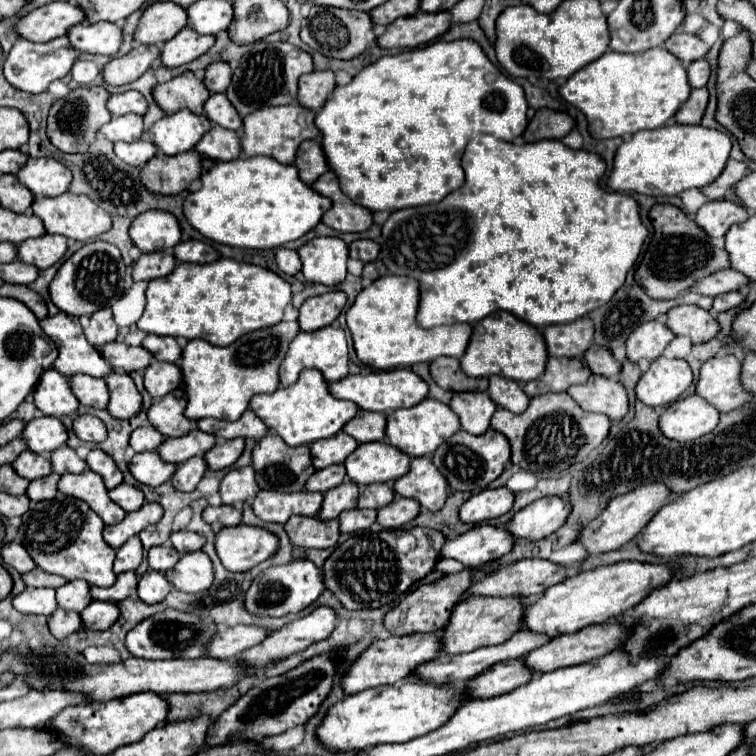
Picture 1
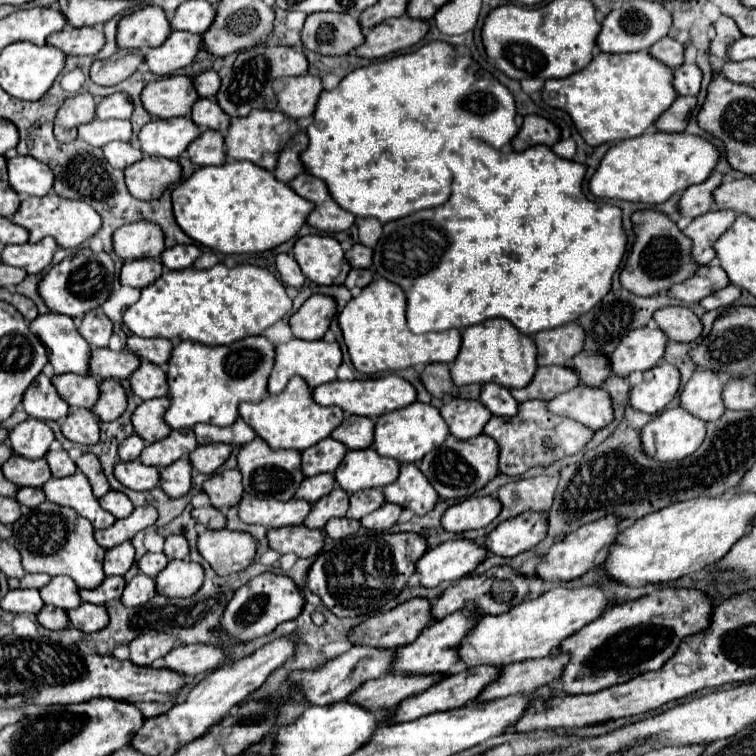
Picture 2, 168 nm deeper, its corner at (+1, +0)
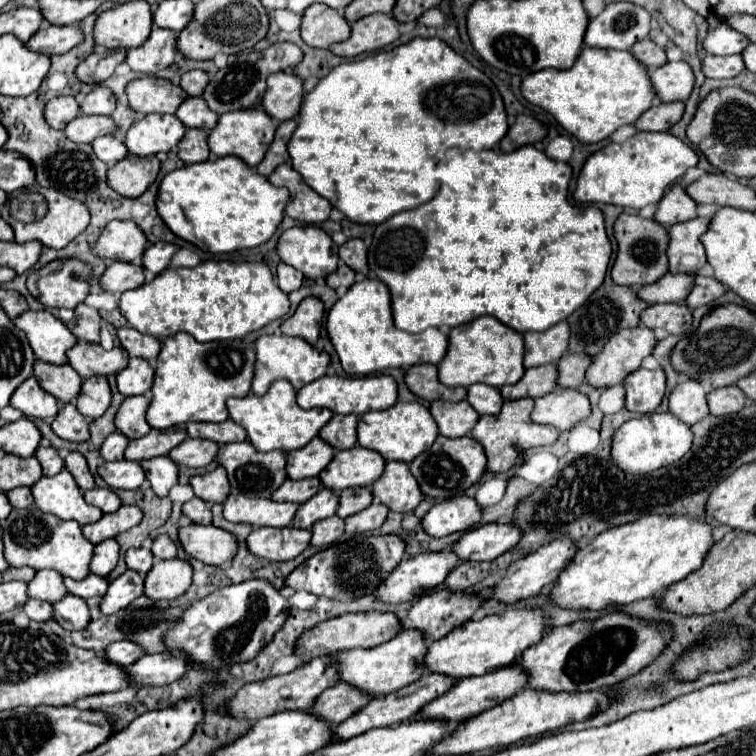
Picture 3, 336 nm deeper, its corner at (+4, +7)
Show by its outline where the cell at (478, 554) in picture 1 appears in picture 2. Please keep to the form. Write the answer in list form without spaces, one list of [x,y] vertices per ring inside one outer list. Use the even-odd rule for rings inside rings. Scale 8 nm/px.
[[[447,540],[423,554],[417,564],[417,572],[421,574],[421,584],[433,588],[443,580],[451,582],[471,574],[483,558],[487,558],[487,550],[475,540]]]

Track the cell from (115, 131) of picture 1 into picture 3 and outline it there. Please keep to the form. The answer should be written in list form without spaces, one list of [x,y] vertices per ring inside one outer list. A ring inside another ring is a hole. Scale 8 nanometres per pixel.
[[[78,115],[72,119],[64,133],[74,143],[92,143],[100,135],[108,135],[114,131],[114,121],[102,115]]]

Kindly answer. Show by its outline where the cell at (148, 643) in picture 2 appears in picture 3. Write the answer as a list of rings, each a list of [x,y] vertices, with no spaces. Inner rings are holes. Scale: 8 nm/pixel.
[[[118,641],[118,643],[112,643],[112,645],[108,645],[104,649],[106,661],[112,661],[112,663],[116,663],[120,667],[132,665],[142,655],[144,655],[144,651],[140,649],[140,645],[136,645],[132,641]]]

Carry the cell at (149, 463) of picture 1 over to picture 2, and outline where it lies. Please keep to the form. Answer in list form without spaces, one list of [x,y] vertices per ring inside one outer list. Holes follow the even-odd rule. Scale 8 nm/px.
[[[141,460],[119,462],[115,466],[115,478],[131,490],[151,490],[159,484],[159,468],[145,466]]]

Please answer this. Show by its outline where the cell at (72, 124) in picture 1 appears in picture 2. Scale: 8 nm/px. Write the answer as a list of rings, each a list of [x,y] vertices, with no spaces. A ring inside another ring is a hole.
[[[89,92],[75,94],[67,98],[61,108],[57,110],[57,128],[55,128],[55,138],[63,144],[73,142],[77,138],[77,128],[79,124],[91,122],[95,118],[95,96]]]

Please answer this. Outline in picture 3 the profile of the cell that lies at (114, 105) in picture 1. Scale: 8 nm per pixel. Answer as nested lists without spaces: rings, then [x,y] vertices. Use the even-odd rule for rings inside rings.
[[[96,85],[80,103],[80,111],[84,115],[110,115],[110,109],[116,109],[116,99],[114,93],[104,85]]]

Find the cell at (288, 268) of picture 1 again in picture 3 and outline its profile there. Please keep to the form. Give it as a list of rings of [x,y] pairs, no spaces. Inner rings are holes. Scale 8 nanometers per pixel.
[[[280,263],[280,265],[278,265],[276,277],[278,277],[278,287],[280,287],[284,293],[292,293],[292,291],[300,289],[302,279],[304,279],[304,275],[302,275],[298,269],[294,269],[294,267],[286,265],[286,263]]]

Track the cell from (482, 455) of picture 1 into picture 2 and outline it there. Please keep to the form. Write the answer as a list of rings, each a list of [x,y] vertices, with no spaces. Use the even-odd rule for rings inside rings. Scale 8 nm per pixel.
[[[483,434],[469,440],[457,440],[455,436],[447,436],[439,448],[429,452],[421,460],[419,468],[443,500],[465,500],[479,492],[499,474],[499,444],[495,444],[491,436]]]

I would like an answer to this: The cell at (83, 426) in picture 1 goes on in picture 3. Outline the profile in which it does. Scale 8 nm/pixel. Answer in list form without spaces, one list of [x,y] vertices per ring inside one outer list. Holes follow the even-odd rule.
[[[66,403],[58,411],[58,415],[52,421],[52,431],[60,439],[76,441],[76,443],[82,443],[82,441],[86,441],[90,437],[88,425],[84,423],[84,417],[78,413],[78,409],[76,409],[74,403]]]

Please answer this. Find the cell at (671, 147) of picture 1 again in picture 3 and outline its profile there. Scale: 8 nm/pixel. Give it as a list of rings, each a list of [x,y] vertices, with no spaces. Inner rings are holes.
[[[640,131],[634,137],[626,139],[624,143],[610,143],[604,149],[590,155],[578,175],[572,197],[578,203],[608,203],[608,205],[616,205],[622,209],[640,211],[646,205],[658,203],[662,199],[666,187],[670,183],[682,179],[684,167],[696,167],[696,163],[698,163],[698,155],[694,153],[694,149],[690,145],[686,145],[684,141],[680,141],[678,137],[674,137],[670,133],[642,133]]]

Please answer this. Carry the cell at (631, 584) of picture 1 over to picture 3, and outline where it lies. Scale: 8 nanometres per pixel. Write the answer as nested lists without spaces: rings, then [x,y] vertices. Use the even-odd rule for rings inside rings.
[[[506,609],[502,615],[490,615],[482,621],[466,621],[446,637],[430,643],[424,665],[430,673],[448,675],[452,679],[484,675],[500,667],[510,667],[520,661],[524,649],[542,639],[544,627],[546,617],[540,609]]]

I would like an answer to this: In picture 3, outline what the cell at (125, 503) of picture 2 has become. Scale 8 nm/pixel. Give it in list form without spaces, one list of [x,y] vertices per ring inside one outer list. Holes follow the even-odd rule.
[[[94,487],[92,491],[86,491],[84,501],[88,505],[98,507],[102,513],[114,513],[122,505],[122,501],[118,499],[118,495],[112,489],[100,489],[100,487]]]

